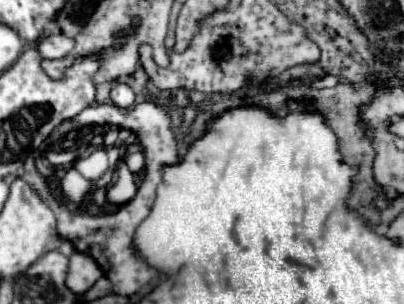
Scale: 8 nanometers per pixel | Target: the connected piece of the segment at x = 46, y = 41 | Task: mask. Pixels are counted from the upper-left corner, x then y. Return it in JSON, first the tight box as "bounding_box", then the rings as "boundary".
{"bounding_box":[37,33,75,59],"boundary":[[[53,33],[43,37],[37,43],[37,51],[45,57],[45,59],[63,59],[71,53],[71,49],[75,47],[75,39],[63,35],[63,33]]]}

